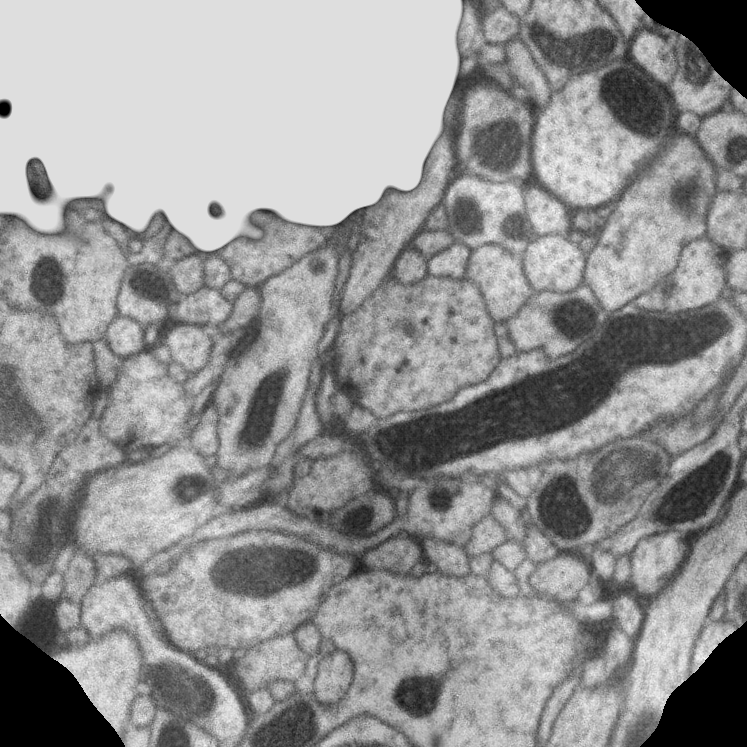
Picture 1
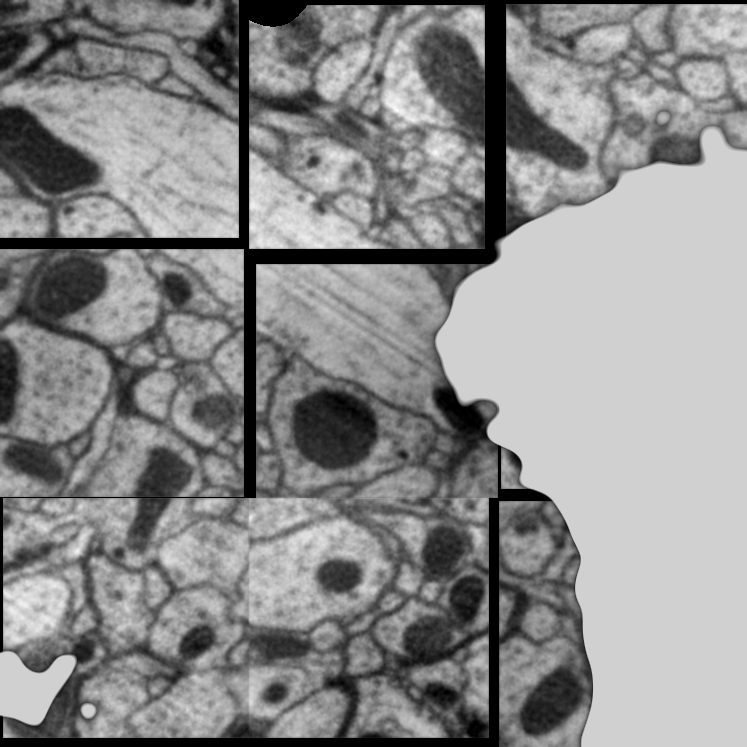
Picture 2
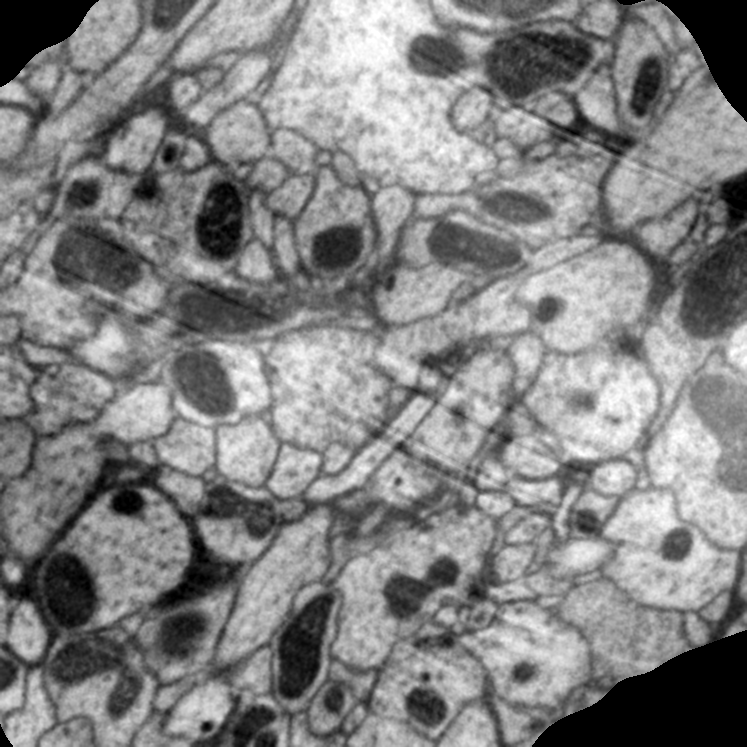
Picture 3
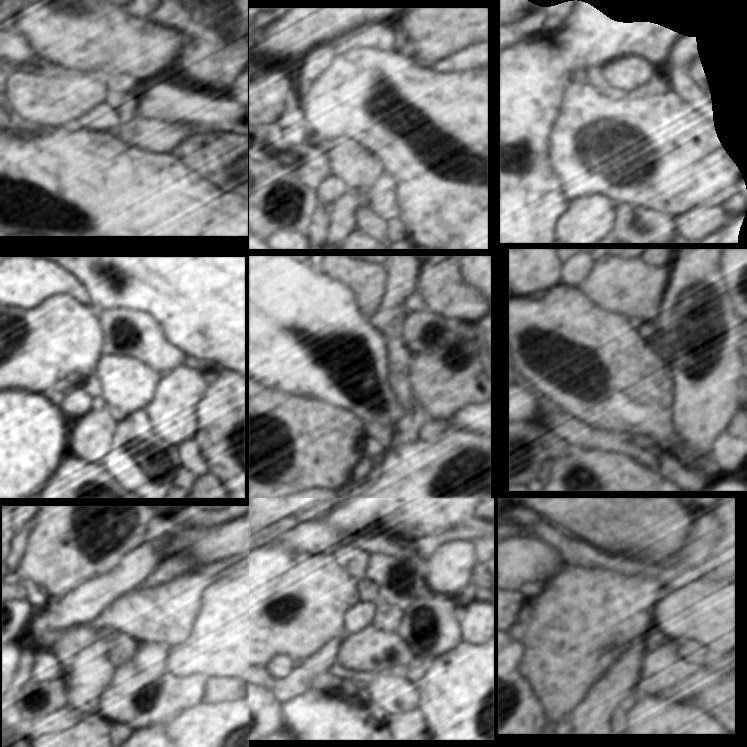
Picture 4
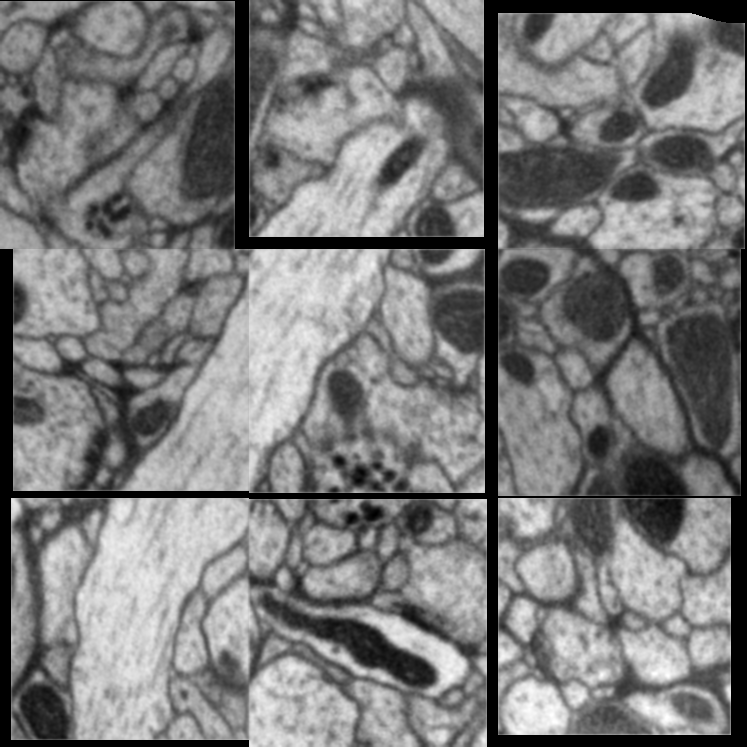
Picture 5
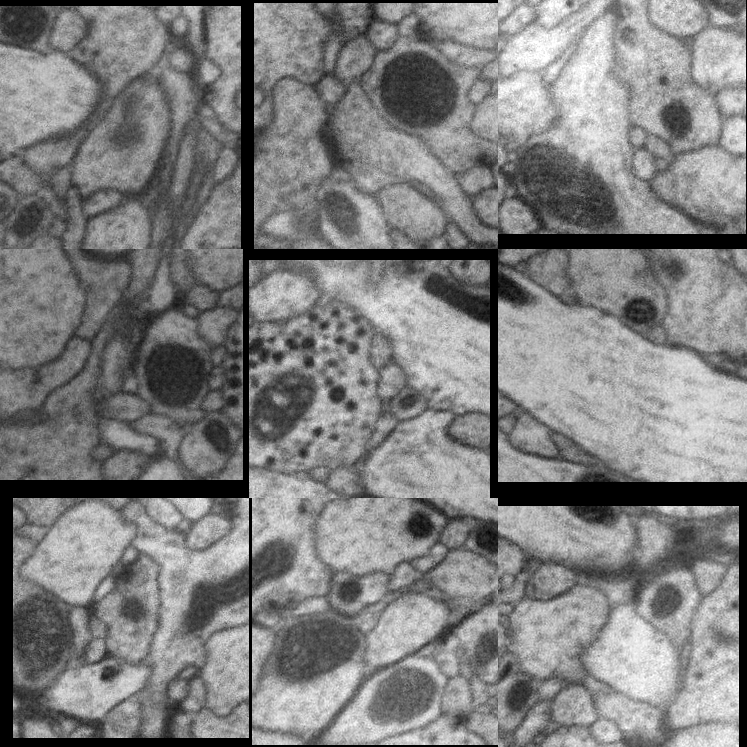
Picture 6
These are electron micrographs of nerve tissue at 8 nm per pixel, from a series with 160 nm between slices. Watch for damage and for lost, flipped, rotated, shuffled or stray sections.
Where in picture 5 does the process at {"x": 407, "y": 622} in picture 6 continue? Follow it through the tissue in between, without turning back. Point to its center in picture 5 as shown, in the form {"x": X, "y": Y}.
{"x": 636, "y": 383}

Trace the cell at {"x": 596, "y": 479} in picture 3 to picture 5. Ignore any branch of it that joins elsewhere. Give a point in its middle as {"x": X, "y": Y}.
{"x": 580, "y": 220}

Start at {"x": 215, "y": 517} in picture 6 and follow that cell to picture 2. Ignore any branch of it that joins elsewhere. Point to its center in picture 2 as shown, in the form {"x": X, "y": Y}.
{"x": 192, "y": 629}

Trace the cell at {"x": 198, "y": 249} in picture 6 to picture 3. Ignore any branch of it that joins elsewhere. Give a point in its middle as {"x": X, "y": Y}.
{"x": 190, "y": 448}

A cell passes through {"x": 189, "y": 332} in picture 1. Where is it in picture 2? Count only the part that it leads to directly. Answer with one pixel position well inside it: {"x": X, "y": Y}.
{"x": 527, "y": 545}

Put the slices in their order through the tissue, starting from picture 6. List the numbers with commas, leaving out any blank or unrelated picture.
6, 5, 2, 4, 1, 3

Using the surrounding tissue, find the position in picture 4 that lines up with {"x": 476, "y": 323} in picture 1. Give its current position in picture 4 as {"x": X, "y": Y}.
{"x": 219, "y": 403}

